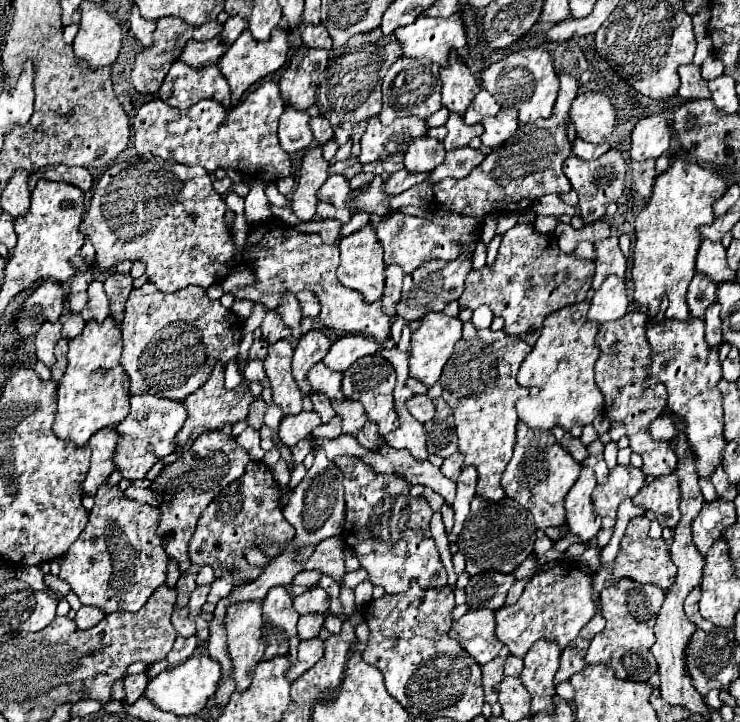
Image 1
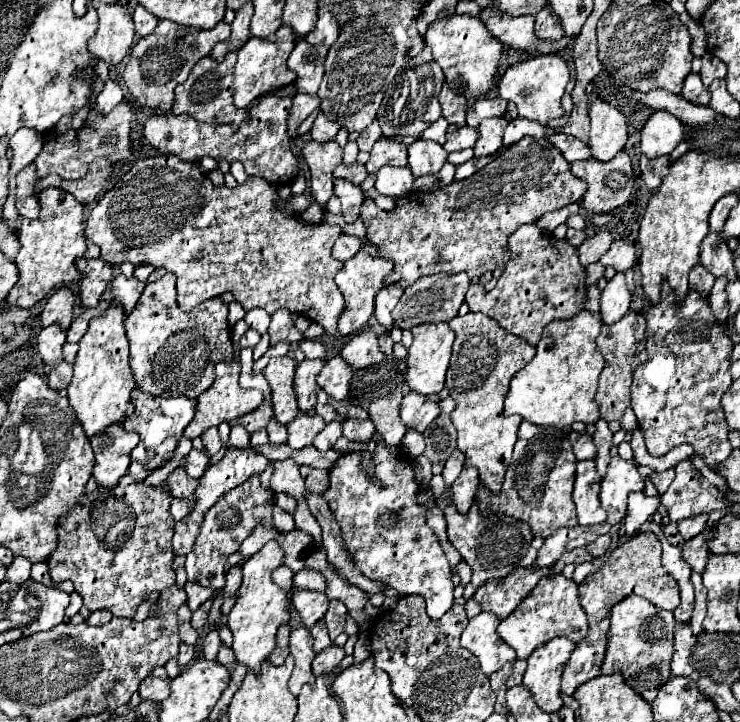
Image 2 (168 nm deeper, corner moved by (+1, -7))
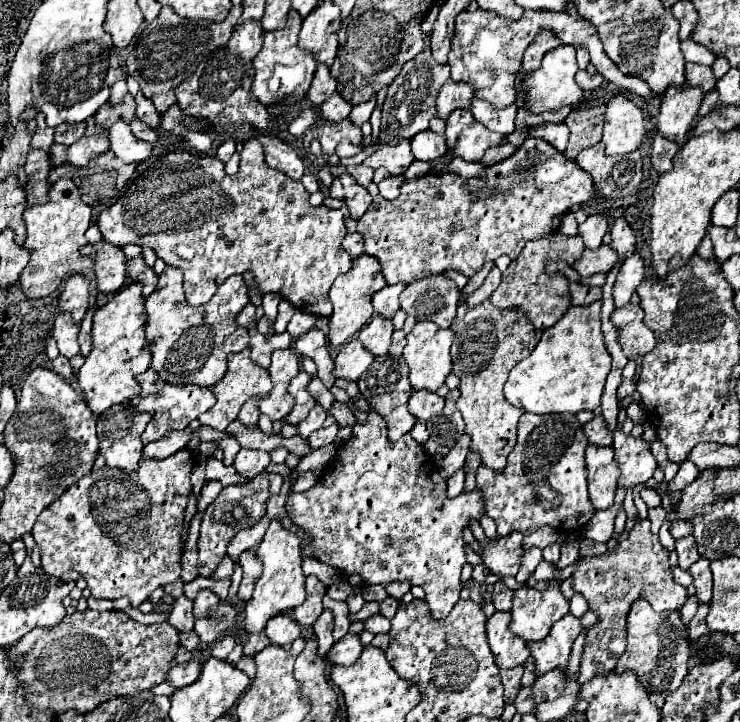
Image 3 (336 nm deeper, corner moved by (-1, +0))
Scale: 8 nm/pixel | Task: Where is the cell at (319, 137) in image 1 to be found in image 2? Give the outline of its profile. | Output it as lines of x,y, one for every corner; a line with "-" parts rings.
319,113
317,119
315,119
315,123
313,123
313,127
311,127
311,131
309,131
309,135
311,135
313,141
325,143
325,141
331,141
337,135
337,131
339,131
337,123
329,121
323,113

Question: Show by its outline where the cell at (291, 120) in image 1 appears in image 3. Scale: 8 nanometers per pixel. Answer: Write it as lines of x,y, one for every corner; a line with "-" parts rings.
319,64
317,72
315,72
315,78
313,78
313,84
307,92
307,100
311,102
311,106
321,106
327,98
333,96
337,88
337,82
335,78
331,76
331,70
327,64

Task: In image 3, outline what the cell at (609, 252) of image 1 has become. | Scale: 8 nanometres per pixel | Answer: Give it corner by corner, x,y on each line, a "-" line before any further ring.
617,218
611,226
611,238
613,238
613,244
611,248
619,254
619,256
629,256
635,252
635,232
631,230
631,226
623,220
623,218

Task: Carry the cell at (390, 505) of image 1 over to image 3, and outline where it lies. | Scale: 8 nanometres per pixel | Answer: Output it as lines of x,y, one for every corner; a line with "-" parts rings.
313,328
311,332
303,334
295,342
295,350
317,364
319,368
317,376
327,386
327,390
335,396
337,402
347,404
353,410
357,424
351,428
349,442
339,446
337,454
327,462
325,468
327,474
321,474
319,482
311,490
289,496
287,516
311,538
315,548
313,558
317,558
319,562
337,568
343,576
359,574
363,578
363,584
387,586
389,582
397,582
397,580
409,580
409,582
413,580
413,584
425,590
427,602
433,608
431,616
435,620
447,618
453,606
459,602
459,592
463,588
461,568
467,562
463,530
469,528
471,520
479,520
481,516
485,516
483,494
479,490
473,490
473,492
461,492
457,498
449,498
447,480
439,474
439,468
435,466
433,458
425,452
421,444
417,444
411,438
411,434
401,436
401,440
397,442
389,442
383,416
379,416
375,410
361,412
349,400
347,392
335,386
335,376
333,376
335,366
333,366
333,358
329,356
326,338
323,331

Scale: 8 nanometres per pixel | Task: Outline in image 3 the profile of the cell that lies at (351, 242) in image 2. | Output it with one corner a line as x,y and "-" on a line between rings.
357,232
345,236
343,248
347,250
347,254
349,254
351,258
357,258
357,256
363,256
363,254
365,254
365,250
363,250
363,238
361,238

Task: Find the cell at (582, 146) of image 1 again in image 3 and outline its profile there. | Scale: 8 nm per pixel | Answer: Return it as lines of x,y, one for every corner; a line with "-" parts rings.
541,124
541,126
529,128
527,136
529,138
543,138
551,146
555,146
559,152
563,152
563,148
567,146
569,132
567,132
565,124

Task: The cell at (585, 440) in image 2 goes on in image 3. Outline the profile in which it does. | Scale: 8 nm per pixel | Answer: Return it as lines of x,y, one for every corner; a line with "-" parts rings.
595,416
591,422
587,422
583,426
583,430
589,438
589,444
597,444
597,446
611,446
613,444
613,436
609,434
603,416

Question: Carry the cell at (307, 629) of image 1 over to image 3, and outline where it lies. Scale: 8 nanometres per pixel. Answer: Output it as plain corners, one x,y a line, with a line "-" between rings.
323,610
323,614
313,622
313,632
315,632
317,644
319,644
317,652
319,652
319,656
325,656
331,650
331,646
335,644
335,640
333,640
333,614
329,610

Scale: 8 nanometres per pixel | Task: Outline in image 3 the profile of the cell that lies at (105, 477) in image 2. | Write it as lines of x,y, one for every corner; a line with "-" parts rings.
129,402
111,406
107,412
103,412
97,420
97,436
99,436
99,452
105,456
107,466
119,466
125,472
133,472
139,468
139,460
143,456
143,442
141,434
149,420
153,418
153,412
139,412

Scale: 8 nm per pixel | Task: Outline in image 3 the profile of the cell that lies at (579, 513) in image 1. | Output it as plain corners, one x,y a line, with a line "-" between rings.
587,446
589,498
597,510
607,510
613,504
619,466
611,446

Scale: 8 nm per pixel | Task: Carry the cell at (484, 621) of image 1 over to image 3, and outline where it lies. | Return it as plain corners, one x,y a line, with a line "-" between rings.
495,612
487,620
489,646
491,646
491,652
495,654
495,662
499,668
523,666
531,654
527,648
527,642
509,630
511,620
513,618
509,612

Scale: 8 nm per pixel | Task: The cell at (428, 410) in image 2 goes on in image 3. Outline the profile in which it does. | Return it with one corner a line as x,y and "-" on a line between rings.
415,390
411,394
409,400
409,412
417,418
417,420
429,420
431,416
439,414
443,410
445,400
433,392
423,392
423,390

